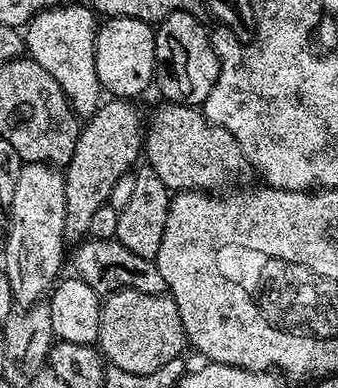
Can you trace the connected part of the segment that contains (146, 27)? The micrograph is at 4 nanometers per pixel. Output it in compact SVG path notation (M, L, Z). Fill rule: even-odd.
M111 16L97 25L94 34L96 46L96 78L103 89L114 98L135 98L146 87L154 84L156 66L155 29L151 21L127 16Z

